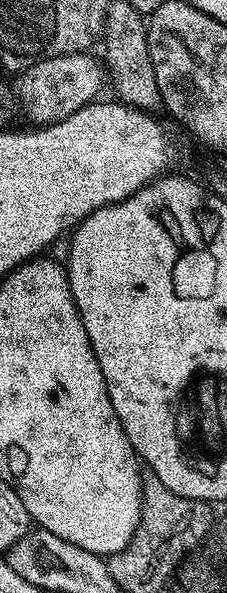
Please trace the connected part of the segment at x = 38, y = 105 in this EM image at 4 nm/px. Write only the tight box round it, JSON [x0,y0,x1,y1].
[17,52,109,127]

